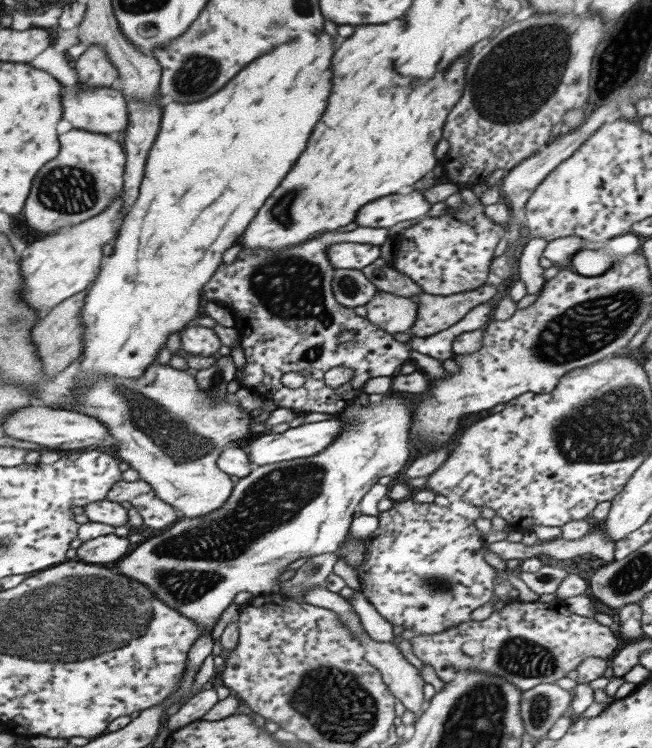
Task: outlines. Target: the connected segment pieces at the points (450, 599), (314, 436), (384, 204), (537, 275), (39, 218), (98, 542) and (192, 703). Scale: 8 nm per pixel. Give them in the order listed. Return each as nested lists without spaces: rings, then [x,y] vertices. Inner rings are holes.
[[[405,498],[395,501],[393,508],[379,512],[377,518],[377,528],[363,538],[367,552],[356,571],[361,580],[359,592],[387,622],[415,635],[439,633],[469,621],[470,612],[492,597],[495,570],[483,559],[487,546],[473,522],[453,516],[448,504],[438,507],[434,502],[418,503]]]
[[[327,419],[314,423],[301,423],[301,425],[288,428],[281,433],[267,432],[264,435],[255,437],[247,446],[247,458],[253,466],[261,466],[293,460],[299,458],[307,458],[307,456],[315,456],[327,448],[331,444],[331,440],[335,440],[335,436],[339,436],[339,432],[343,430],[343,421],[341,419]]]
[[[419,190],[408,194],[393,193],[362,206],[353,222],[359,227],[389,228],[403,220],[423,217],[431,205]]]
[[[531,238],[517,258],[514,267],[519,275],[519,280],[525,284],[526,294],[535,294],[542,290],[544,280],[541,277],[543,269],[539,267],[539,259],[542,257],[545,240]]]
[[[72,128],[59,134],[59,154],[39,168],[31,192],[23,206],[23,220],[39,232],[51,233],[79,224],[103,212],[122,192],[126,156],[118,137]],[[65,166],[67,174],[53,174],[53,168]]]
[[[113,534],[98,536],[82,542],[76,548],[75,560],[96,565],[111,565],[127,554],[129,541],[125,537]]]
[[[215,689],[202,690],[181,705],[177,712],[168,717],[166,727],[169,732],[182,728],[202,716],[218,701]]]

